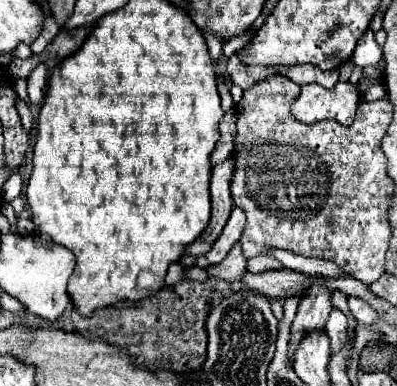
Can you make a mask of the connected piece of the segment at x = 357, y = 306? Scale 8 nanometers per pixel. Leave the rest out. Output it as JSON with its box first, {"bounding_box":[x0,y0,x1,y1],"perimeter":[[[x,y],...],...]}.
{"bounding_box":[348,297,378,323],"perimeter":[[[348,297],[348,307],[352,311],[352,315],[360,321],[360,323],[376,323],[378,321],[378,315],[372,307],[368,307],[362,299],[356,299],[356,297]]]}

